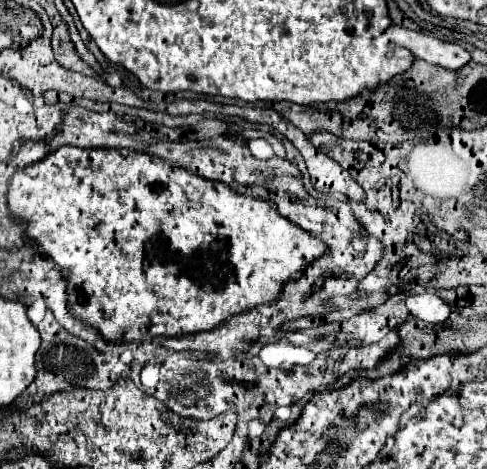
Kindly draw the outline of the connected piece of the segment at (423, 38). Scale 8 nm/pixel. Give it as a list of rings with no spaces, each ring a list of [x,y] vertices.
[[[390,25],[384,33],[392,43],[406,47],[416,59],[422,59],[422,61],[438,65],[438,67],[456,71],[470,61],[470,53],[466,49],[462,49],[456,43],[440,41],[432,35],[410,31],[410,29],[404,29],[398,25]]]

